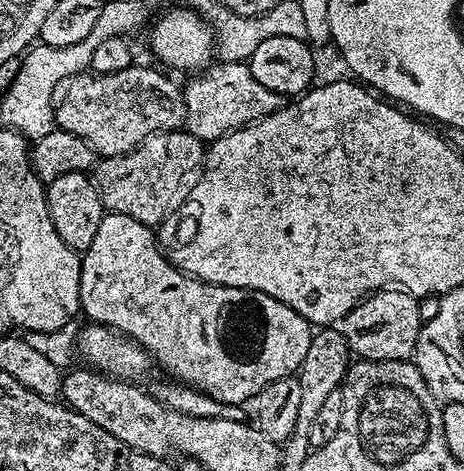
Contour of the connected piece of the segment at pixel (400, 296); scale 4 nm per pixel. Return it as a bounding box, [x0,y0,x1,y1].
[341,286,419,360]

